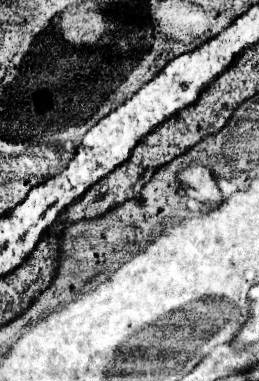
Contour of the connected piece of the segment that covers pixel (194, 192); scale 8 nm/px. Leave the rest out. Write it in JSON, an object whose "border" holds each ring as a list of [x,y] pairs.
{"border":[[[184,164],[178,170],[178,182],[186,194],[206,206],[218,206],[222,202],[220,190],[208,168],[198,164]]]}

